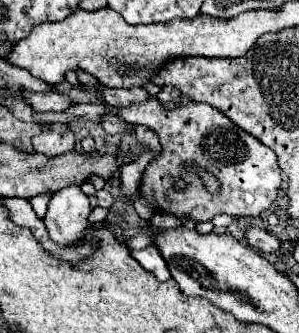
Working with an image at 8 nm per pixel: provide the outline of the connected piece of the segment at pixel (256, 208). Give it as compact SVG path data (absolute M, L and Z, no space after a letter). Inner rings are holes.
M151 98L145 104L133 104L129 108L119 108L119 114L123 116L123 120L127 120L131 124L145 124L145 126L153 128L157 132L159 140L161 140L163 152L145 168L143 180L141 180L141 188L139 188L141 194L145 196L147 204L155 212L167 212L167 214L173 214L177 218L191 218L193 222L207 222L207 220L211 220L217 214L259 216L277 198L277 192L279 192L279 186L281 186L281 170L279 170L275 152L271 148L267 148L265 144L261 144L251 134L247 134L245 130L241 130L239 126L235 126L229 118L225 118L219 110L211 108L209 104L189 102L189 104L181 106L181 108L167 110L167 108L163 108L159 104L157 98ZM197 168L211 172L219 180L221 186L219 186L217 194L211 194L199 182L199 176L195 174ZM175 178L183 178L185 180L185 188L183 190L175 188Z

